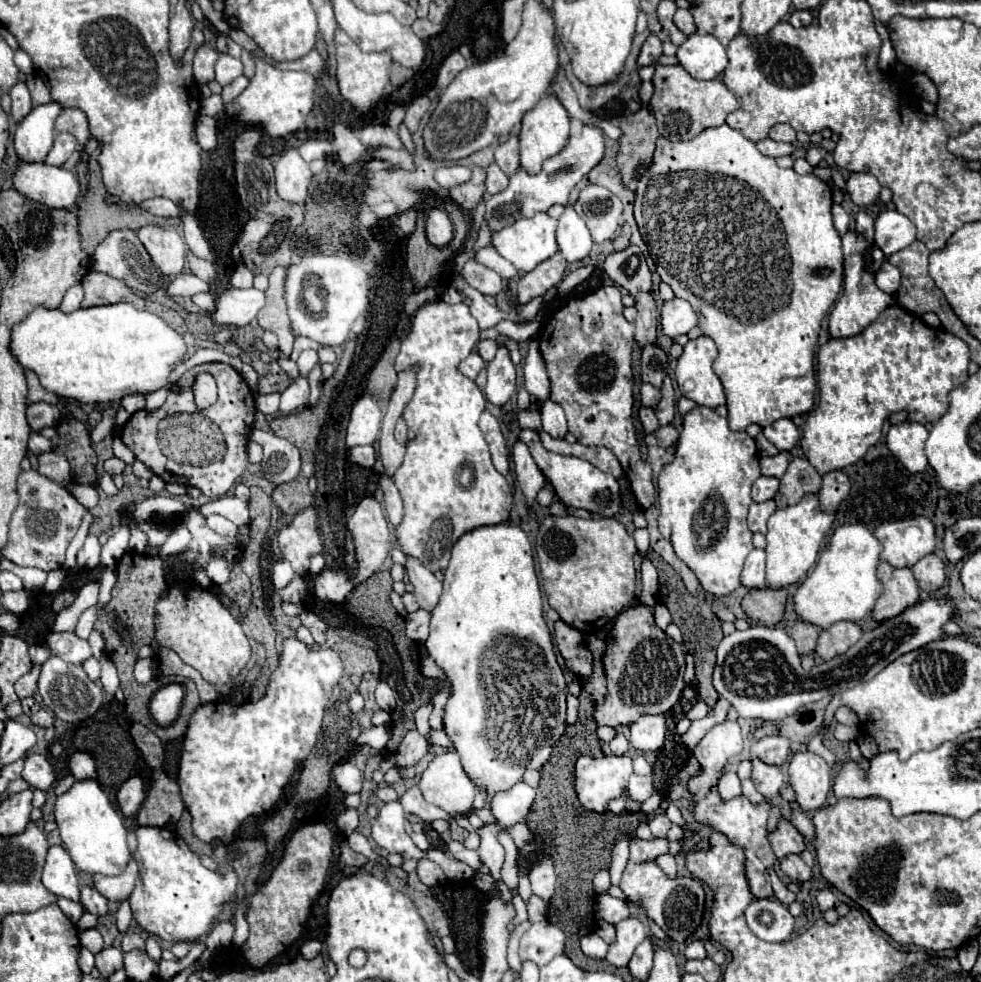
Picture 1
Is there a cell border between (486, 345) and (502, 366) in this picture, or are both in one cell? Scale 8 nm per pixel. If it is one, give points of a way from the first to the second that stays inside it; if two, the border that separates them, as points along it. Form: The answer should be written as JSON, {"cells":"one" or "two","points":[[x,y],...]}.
{"cells":"two","points":[[487,364],[489,362],[492,362],[493,358],[495,358],[498,347]]}

